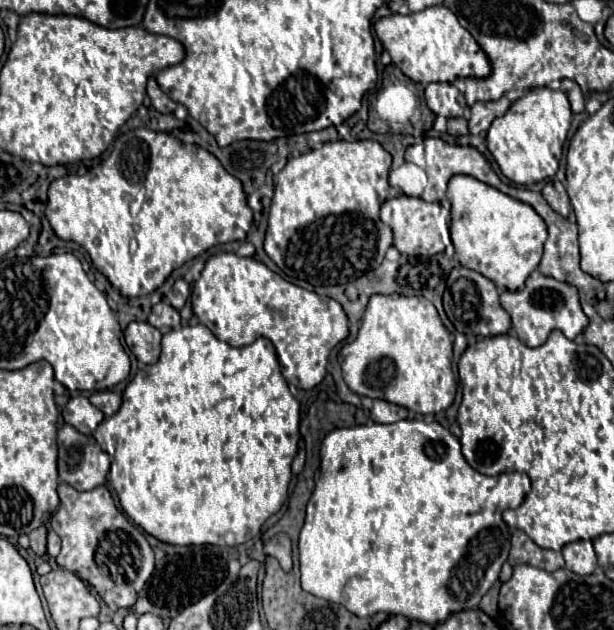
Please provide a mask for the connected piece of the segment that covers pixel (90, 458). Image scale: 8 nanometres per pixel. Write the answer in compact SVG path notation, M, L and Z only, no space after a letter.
M65 424L57 434L57 444L59 482L65 482L79 492L105 484L111 458L101 450L93 436L85 436Z

